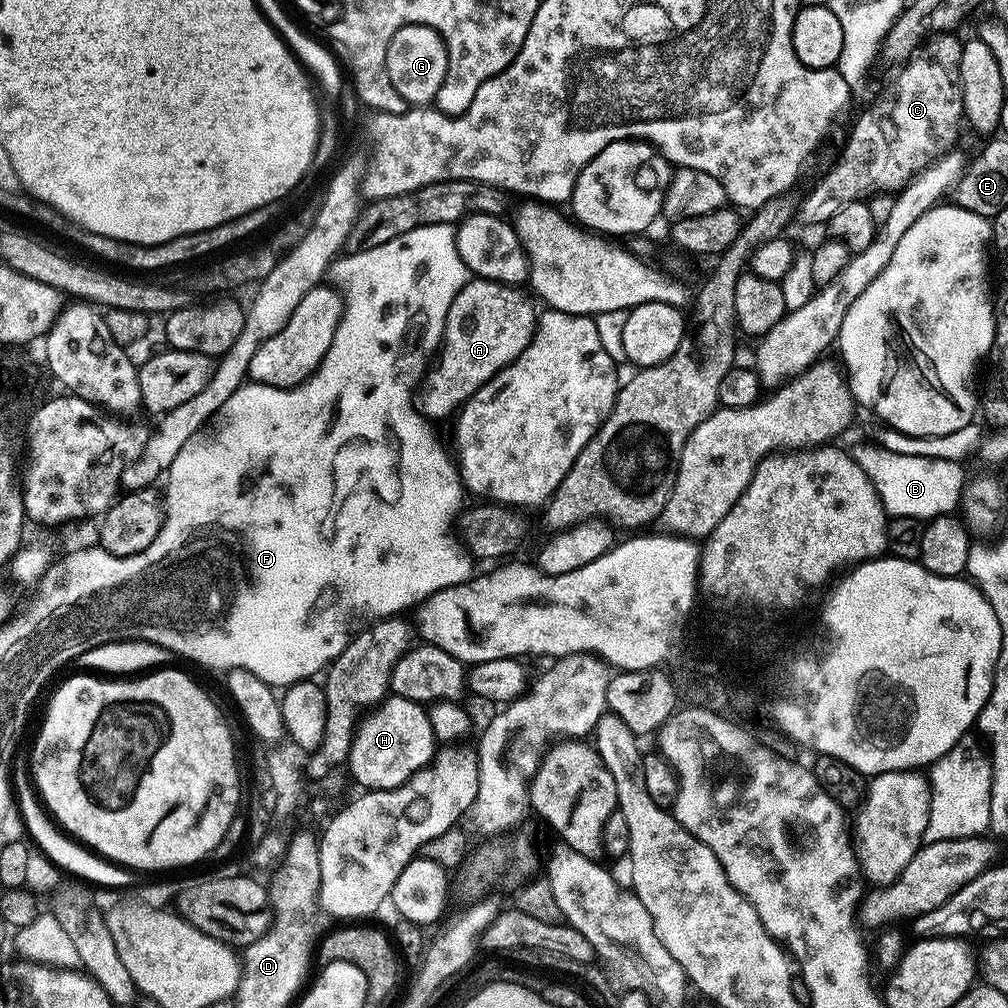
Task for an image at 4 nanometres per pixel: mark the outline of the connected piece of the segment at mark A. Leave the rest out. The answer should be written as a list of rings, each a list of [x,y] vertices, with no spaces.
[[[479,278],[469,279],[466,286],[462,286],[462,290],[458,290],[458,294],[454,298],[454,302],[450,302],[450,310],[446,314],[446,322],[444,323],[444,339],[440,341],[438,349],[438,357],[440,361],[433,363],[431,367],[425,371],[416,392],[416,408],[417,411],[429,422],[437,422],[436,420],[444,420],[448,415],[451,417],[465,402],[472,397],[480,387],[486,383],[490,378],[494,378],[498,373],[504,369],[507,364],[513,364],[517,358],[522,354],[522,350],[526,350],[526,346],[532,341],[532,335],[536,333],[536,321],[538,319],[537,309],[532,309],[532,304],[526,297],[520,293],[519,287],[511,284],[499,284],[493,280],[481,280]]]

